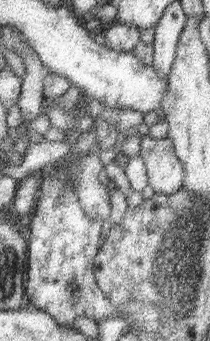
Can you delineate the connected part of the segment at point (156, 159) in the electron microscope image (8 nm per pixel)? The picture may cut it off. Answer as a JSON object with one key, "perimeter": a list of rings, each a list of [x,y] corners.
{"perimeter":[[[141,137],[139,155],[146,162],[150,186],[154,192],[172,195],[183,189],[186,167],[176,155],[174,142]]]}

